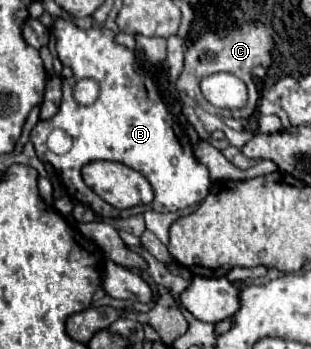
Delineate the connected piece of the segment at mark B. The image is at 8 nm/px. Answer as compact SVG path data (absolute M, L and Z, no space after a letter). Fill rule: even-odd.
M57 19L55 25L53 25L53 33L55 33L55 39L57 39L57 53L59 53L59 59L63 65L67 65L73 69L73 79L65 81L65 87L63 87L63 103L57 111L55 117L51 119L45 119L45 121L39 121L31 133L31 141L35 145L35 151L37 151L37 157L41 161L47 161L51 163L59 173L61 173L61 179L69 191L69 195L73 199L77 199L79 203L85 203L89 205L97 215L101 217L129 217L129 215L137 215L137 213L143 213L143 211L179 211L179 209L185 209L185 207L191 207L191 205L197 205L201 203L207 195L209 195L209 187L211 187L211 179L209 179L209 171L205 165L201 165L195 155L193 155L193 147L191 147L191 141L189 141L189 135L185 133L185 129L179 125L179 121L171 115L153 75L145 69L141 69L141 63L143 63L143 53L139 51L133 51L133 49L127 49L119 43L115 43L115 33L111 29L105 29L105 27L91 27L91 29L79 29L75 27L71 21L65 21L65 19ZM79 79L95 79L99 83L99 99L93 103L93 105L77 105L77 101L73 99L71 95L71 89L73 85L79 81ZM55 127L61 127L65 133L69 133L73 137L73 147L69 153L65 155L55 155L51 153L47 147L45 147L45 139L47 135L55 129ZM93 159L109 159L109 161L121 161L125 165L129 165L131 169L137 169L145 179L149 179L151 187L153 187L153 193L155 193L155 199L149 203L149 205L141 205L141 207L133 207L133 209L125 209L125 211L119 211L115 209L113 205L105 203L101 197L93 195L91 189L87 189L87 185L83 183L81 179L81 169L83 165L91 163Z

